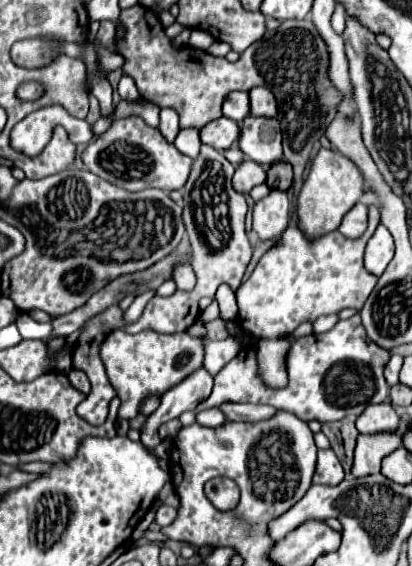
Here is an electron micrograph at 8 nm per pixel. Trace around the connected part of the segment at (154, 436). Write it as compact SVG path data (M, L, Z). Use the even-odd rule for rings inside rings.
M198 369L198 373L192 373L190 377L186 377L186 381L166 391L160 399L160 407L148 417L146 425L140 431L142 445L146 449L156 449L162 441L156 431L158 425L180 417L184 411L194 411L196 405L204 401L210 393L212 393L212 377L208 375L206 369Z

